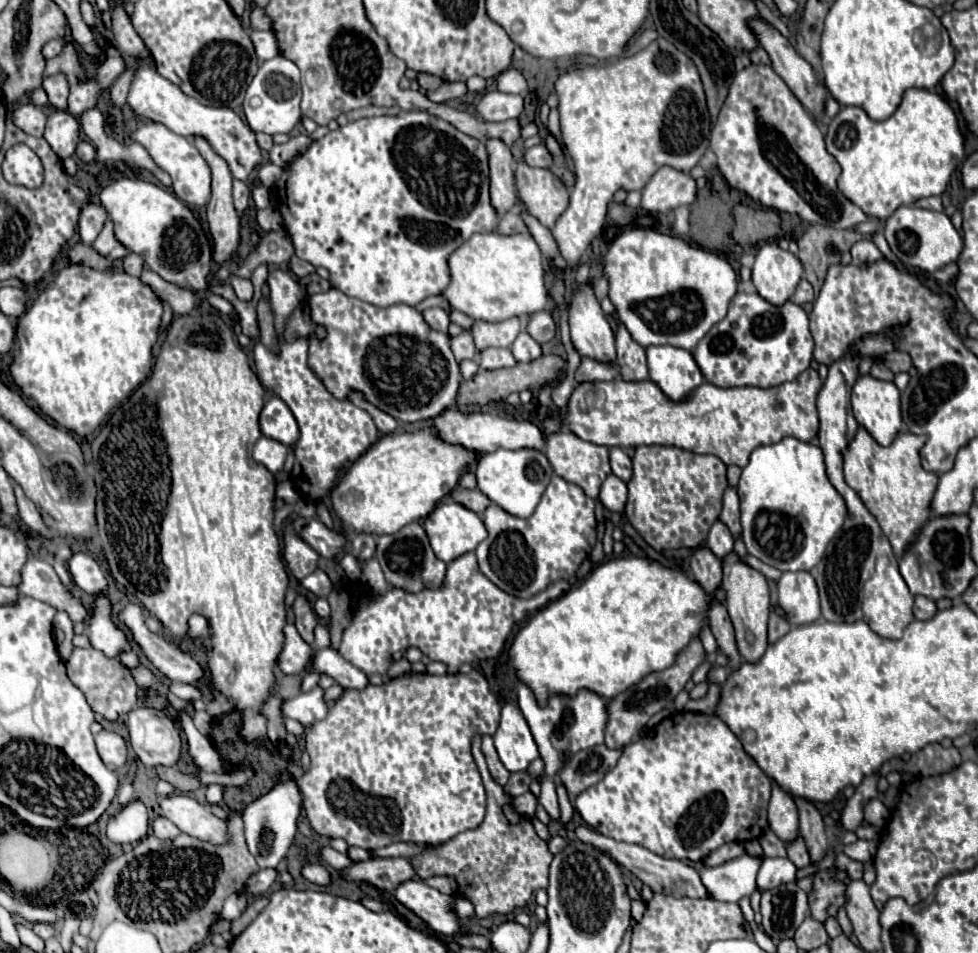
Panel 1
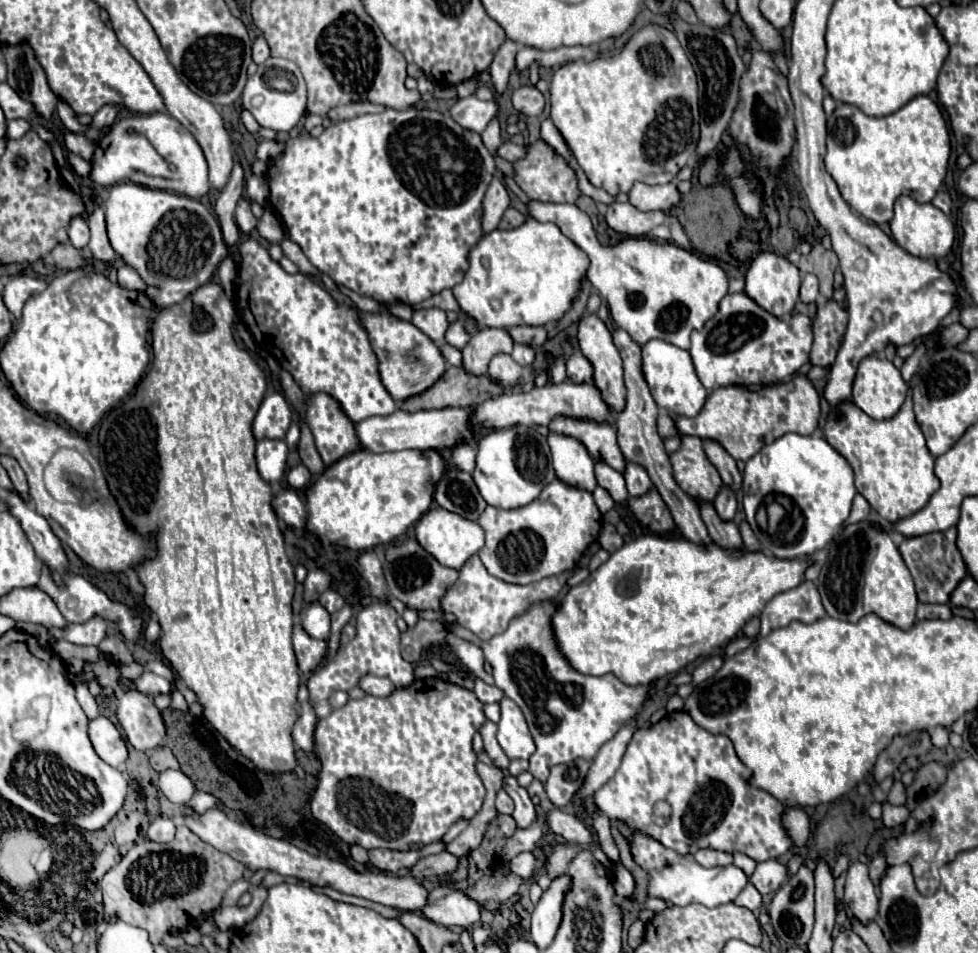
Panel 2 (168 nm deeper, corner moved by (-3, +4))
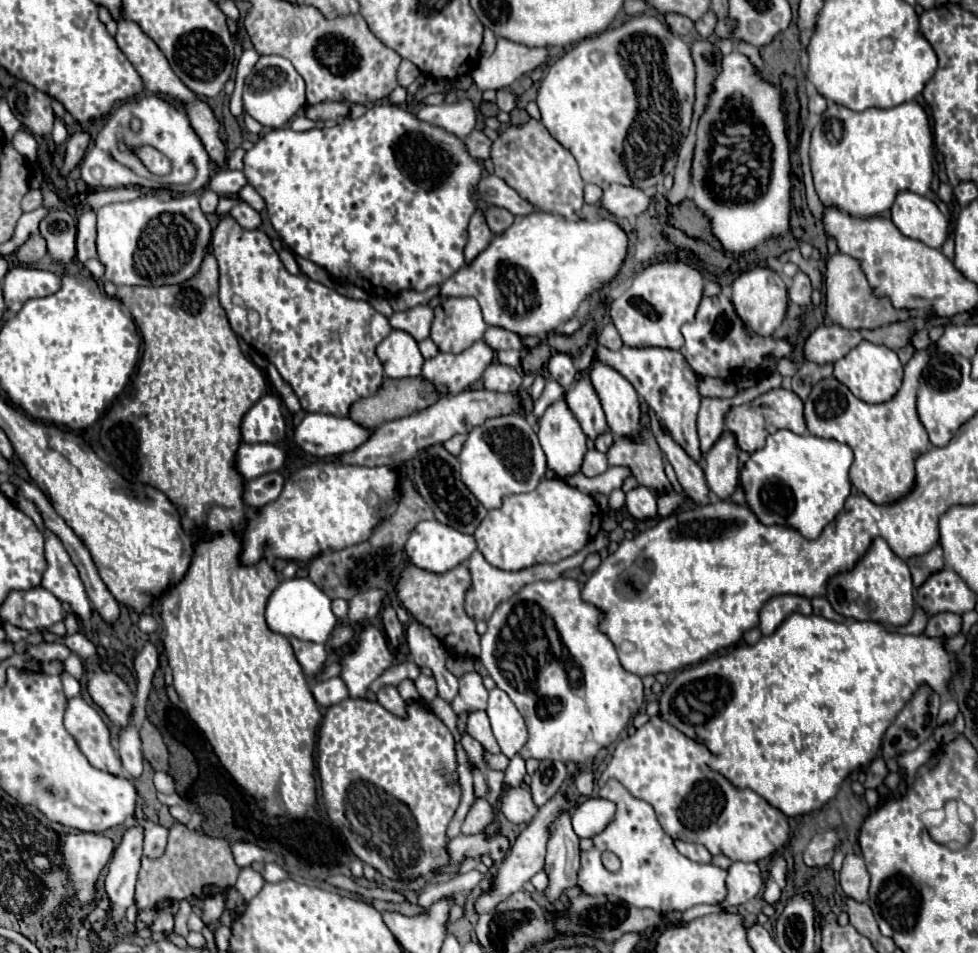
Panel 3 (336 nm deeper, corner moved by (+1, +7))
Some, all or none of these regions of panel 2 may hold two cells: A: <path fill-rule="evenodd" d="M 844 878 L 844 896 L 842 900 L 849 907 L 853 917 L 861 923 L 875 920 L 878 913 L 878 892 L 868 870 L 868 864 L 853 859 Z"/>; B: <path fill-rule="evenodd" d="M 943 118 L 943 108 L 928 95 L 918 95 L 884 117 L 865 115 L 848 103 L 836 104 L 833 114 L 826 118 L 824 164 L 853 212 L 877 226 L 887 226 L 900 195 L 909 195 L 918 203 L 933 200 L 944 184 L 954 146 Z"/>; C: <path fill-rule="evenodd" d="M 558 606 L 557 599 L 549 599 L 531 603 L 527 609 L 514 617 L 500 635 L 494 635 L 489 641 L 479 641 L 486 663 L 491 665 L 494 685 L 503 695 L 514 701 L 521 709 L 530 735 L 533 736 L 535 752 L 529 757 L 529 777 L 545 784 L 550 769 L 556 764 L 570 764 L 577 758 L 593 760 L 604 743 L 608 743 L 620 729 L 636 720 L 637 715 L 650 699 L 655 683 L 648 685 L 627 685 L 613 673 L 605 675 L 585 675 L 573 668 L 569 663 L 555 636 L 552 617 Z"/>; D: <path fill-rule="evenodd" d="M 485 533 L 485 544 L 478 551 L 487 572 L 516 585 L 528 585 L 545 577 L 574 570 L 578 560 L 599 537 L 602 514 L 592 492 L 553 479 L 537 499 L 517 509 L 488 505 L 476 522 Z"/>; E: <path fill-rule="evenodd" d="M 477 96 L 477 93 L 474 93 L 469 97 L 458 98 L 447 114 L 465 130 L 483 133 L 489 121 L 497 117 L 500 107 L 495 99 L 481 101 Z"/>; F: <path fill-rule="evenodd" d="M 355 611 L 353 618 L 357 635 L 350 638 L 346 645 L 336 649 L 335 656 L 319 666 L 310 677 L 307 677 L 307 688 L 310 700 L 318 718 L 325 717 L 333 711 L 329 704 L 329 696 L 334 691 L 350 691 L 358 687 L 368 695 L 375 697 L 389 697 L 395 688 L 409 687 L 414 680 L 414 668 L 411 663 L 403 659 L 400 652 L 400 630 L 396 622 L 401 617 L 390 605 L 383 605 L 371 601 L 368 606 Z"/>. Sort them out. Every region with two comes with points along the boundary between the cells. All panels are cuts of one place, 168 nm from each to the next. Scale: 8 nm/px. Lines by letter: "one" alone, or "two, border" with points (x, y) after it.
A: one
B: one
C: one
D: one
E: one
F: two, border (358, 685), (357, 683), (366, 674), (374, 674), (387, 678), (396, 687)

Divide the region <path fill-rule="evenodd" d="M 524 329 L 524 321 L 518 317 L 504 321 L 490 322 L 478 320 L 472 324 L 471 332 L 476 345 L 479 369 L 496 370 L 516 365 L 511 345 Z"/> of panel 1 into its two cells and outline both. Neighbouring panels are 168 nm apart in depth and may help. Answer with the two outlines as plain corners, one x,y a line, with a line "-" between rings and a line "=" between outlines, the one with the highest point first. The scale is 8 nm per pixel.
511,317
511,319
498,322
475,321
469,332
471,332
476,349
479,351
486,347
511,348
523,329
523,319
=
486,347
477,352
476,362
479,369
496,370
510,368
516,365
516,358
512,354
511,348

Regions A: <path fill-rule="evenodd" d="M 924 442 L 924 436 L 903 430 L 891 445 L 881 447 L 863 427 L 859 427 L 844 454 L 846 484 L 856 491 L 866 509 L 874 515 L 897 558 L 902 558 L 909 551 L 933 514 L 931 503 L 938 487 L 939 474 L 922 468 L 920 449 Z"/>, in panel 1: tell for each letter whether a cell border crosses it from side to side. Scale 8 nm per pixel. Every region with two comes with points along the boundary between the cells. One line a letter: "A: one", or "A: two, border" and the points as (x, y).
A: one

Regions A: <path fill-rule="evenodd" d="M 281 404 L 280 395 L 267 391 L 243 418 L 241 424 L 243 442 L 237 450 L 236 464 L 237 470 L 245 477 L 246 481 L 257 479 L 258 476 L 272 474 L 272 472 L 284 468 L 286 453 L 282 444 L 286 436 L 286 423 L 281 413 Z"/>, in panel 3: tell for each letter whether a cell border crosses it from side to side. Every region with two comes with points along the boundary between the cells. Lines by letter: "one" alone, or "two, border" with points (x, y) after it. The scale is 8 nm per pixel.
A: two, border (243, 442), (269, 441), (281, 444)

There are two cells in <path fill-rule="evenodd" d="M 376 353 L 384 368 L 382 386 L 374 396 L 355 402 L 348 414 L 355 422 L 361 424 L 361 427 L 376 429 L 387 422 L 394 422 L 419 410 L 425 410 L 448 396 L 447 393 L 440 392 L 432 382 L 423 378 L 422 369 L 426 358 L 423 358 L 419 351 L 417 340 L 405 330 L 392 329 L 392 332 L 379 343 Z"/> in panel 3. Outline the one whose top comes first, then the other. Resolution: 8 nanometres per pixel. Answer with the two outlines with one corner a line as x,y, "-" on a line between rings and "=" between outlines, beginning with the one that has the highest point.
394,330
376,349
379,361
384,368
384,377
400,379
422,375
423,358
418,342
405,330
=
422,375
400,379
384,377
379,391
374,393
374,396
370,396
370,398
355,402
351,406
348,415
355,422
361,424
361,427
376,429
383,424
387,424
387,422
394,422
399,420
399,418
405,418
405,416
419,412
419,410
425,410
425,408
429,408
429,406
446,396
448,396
447,393
440,392
432,382
423,378

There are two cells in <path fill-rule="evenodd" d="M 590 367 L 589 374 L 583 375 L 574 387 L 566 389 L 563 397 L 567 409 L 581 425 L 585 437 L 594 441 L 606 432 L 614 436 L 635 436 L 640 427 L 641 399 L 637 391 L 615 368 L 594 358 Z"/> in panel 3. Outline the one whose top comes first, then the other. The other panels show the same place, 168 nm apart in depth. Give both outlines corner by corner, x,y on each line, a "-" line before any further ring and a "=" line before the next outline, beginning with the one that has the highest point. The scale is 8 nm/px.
593,358
589,380
603,408
609,431
614,436
635,436
639,431
640,401
625,376
=
587,374
574,387
566,389
563,399
567,409
581,425
586,438
594,441
598,436
610,432
601,401

